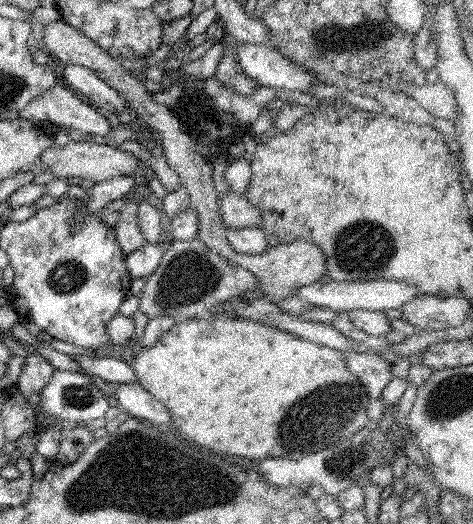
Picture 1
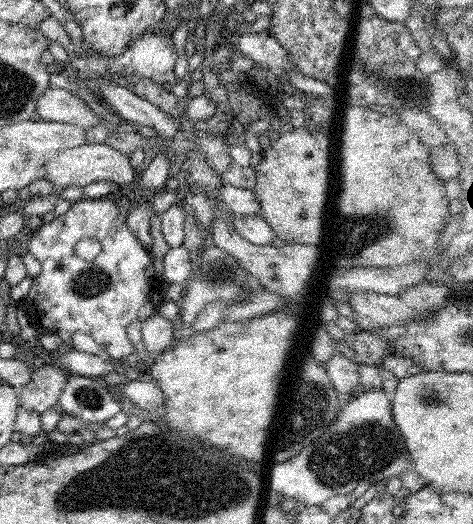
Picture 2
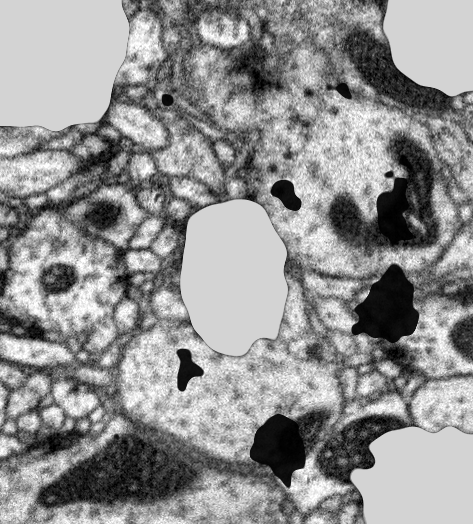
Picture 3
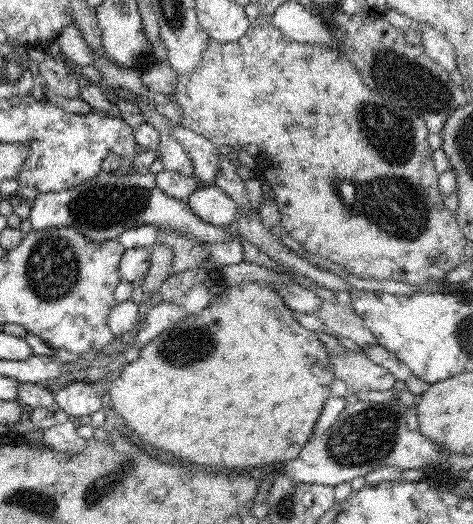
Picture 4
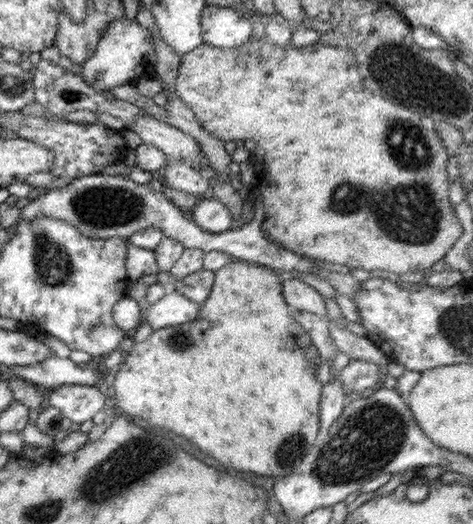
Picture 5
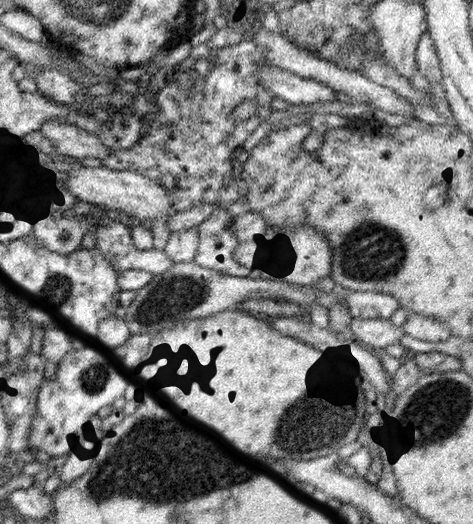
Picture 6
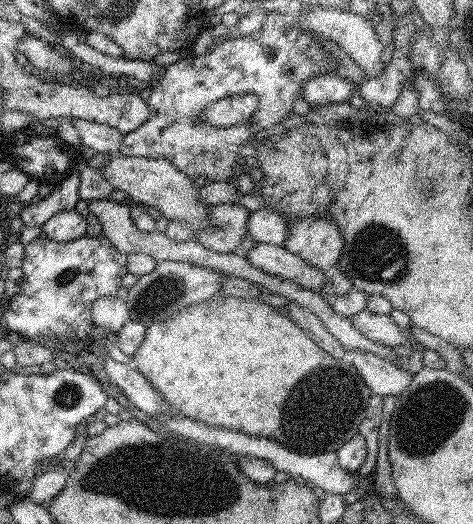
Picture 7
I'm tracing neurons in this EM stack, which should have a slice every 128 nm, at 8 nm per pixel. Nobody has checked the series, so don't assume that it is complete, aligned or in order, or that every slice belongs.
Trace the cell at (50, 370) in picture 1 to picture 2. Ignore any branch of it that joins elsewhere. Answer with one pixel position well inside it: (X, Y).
(41, 394)

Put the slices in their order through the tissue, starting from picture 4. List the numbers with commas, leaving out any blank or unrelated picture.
4, 5, 3, 2, 1, 6, 7

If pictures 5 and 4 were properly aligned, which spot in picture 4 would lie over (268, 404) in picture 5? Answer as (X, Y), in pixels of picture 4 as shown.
(275, 396)

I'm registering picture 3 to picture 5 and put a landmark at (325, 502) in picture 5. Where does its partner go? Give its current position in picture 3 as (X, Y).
(329, 489)

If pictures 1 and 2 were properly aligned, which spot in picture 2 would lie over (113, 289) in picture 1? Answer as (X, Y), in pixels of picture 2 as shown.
(142, 295)

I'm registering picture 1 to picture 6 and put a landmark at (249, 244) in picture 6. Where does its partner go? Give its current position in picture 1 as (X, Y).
(259, 239)

